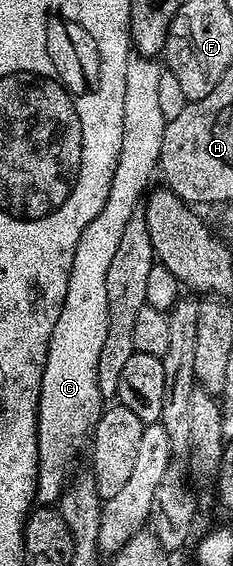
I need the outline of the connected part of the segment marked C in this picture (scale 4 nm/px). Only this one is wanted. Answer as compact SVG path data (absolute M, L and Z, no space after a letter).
M133 60L127 68L127 88L123 96L123 148L119 152L119 160L115 164L115 172L111 180L111 188L107 192L107 200L103 208L87 228L83 228L83 236L79 236L79 244L75 248L75 260L71 264L67 296L63 304L63 312L59 312L59 320L55 320L53 334L49 337L49 351L45 361L45 371L41 381L41 395L37 409L37 493L42 503L53 504L58 501L67 486L70 477L69 465L73 462L73 453L81 446L81 441L90 437L91 431L103 409L103 399L97 387L97 365L99 352L103 352L103 340L107 340L107 268L115 257L115 247L123 237L123 228L127 228L130 219L138 211L139 203L146 193L145 181L154 173L158 173L161 165L161 149L163 148L163 132L166 120L159 108L159 78L163 66L157 60Z

